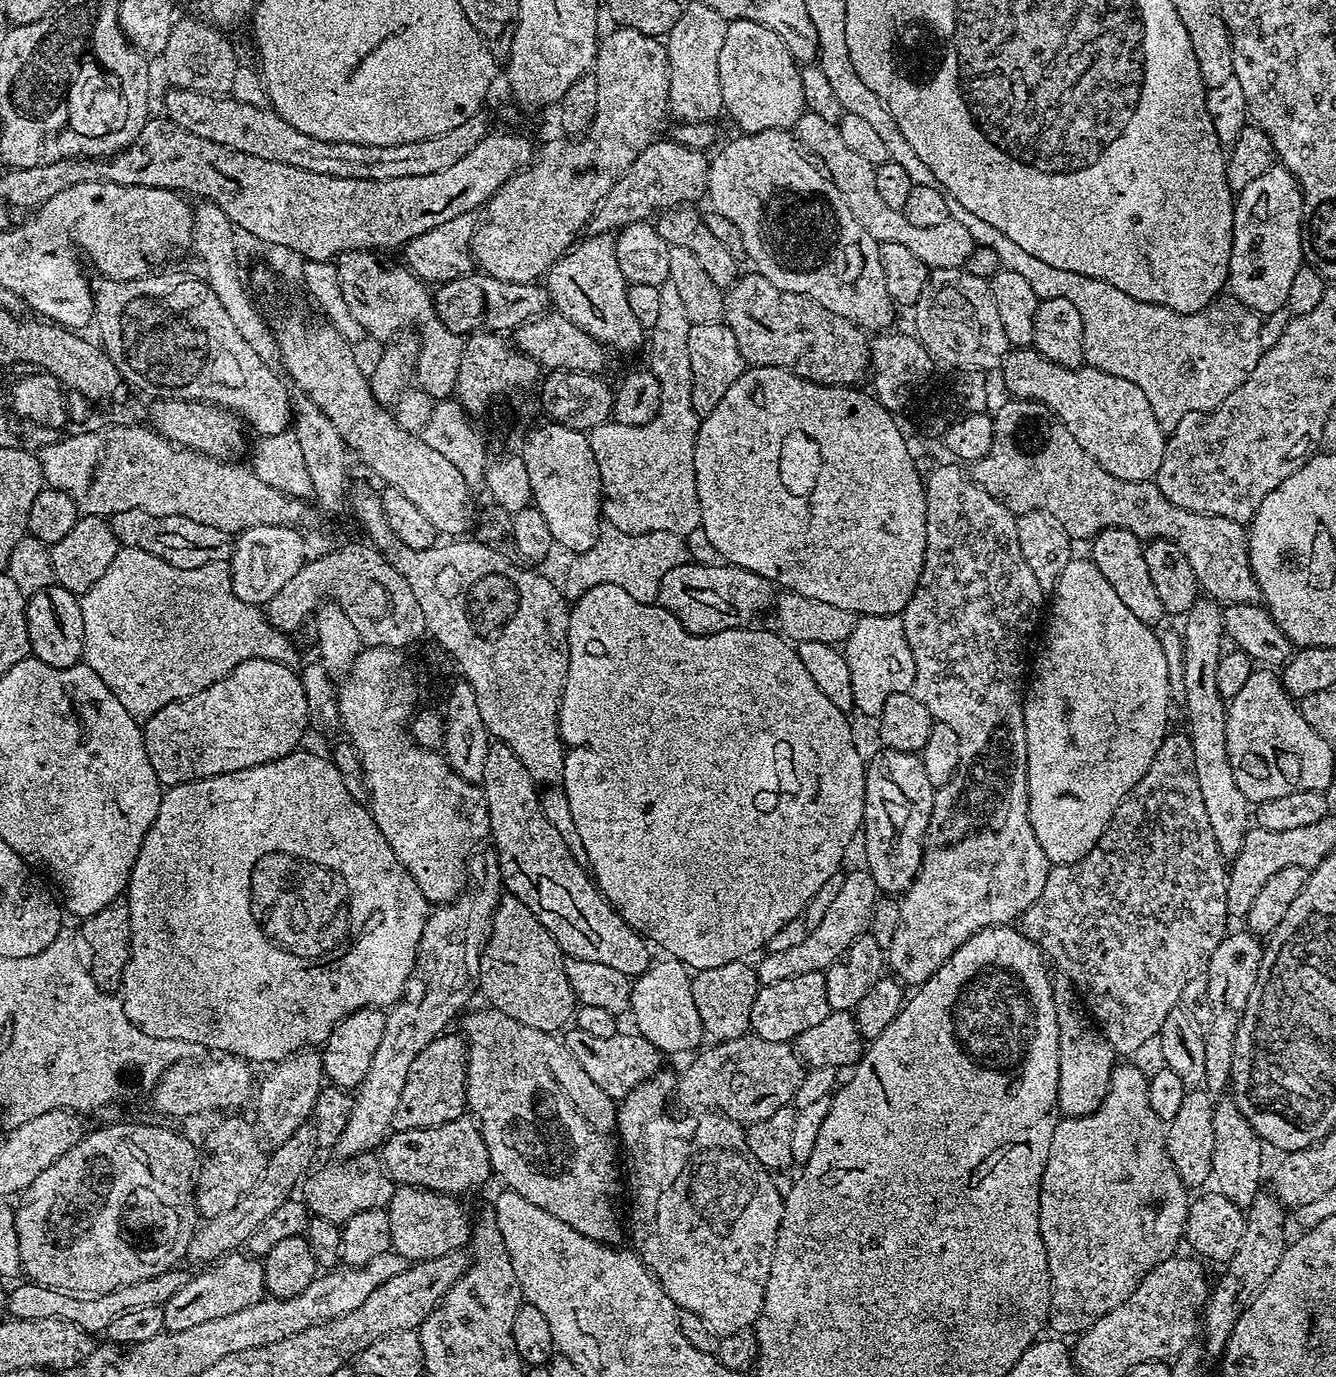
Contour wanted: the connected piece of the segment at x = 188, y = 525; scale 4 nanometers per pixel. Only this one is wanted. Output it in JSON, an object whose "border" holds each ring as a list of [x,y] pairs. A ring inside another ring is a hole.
{"border":[[[122,510],[107,517],[107,521],[114,538],[123,547],[146,550],[146,554],[154,554],[154,558],[162,558],[162,562],[170,562],[170,566],[178,566],[182,570],[219,564],[232,554],[234,540],[229,533],[218,530],[218,526],[194,522],[194,518],[146,514],[146,510]]]}

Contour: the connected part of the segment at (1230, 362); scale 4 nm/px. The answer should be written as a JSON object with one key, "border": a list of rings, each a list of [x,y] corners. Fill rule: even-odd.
{"border":[[[949,199],[948,215],[966,226],[981,249],[989,248],[1000,259],[1001,269],[1009,268],[1014,270],[1014,274],[1022,274],[1022,278],[1030,282],[1030,287],[1034,290],[1034,294],[1038,294],[1040,301],[1067,298],[1076,307],[1078,315],[1082,317],[1084,359],[1087,367],[1097,368],[1106,374],[1114,374],[1114,378],[1126,378],[1126,382],[1134,382],[1134,386],[1138,386],[1138,390],[1146,394],[1150,410],[1154,410],[1154,418],[1158,418],[1158,426],[1162,426],[1166,434],[1171,434],[1178,426],[1178,422],[1186,418],[1186,414],[1209,412],[1222,402],[1226,402],[1226,398],[1230,398],[1230,394],[1234,394],[1234,390],[1238,390],[1238,386],[1242,386],[1242,382],[1250,378],[1254,366],[1258,366],[1262,351],[1261,317],[1239,302],[1231,302],[1232,304],[1213,302],[1200,312],[1175,312],[1161,304],[1147,304],[1118,290],[1118,286],[1110,282],[1087,276],[1082,272],[1050,266],[1050,262],[1034,258],[1034,254],[1022,250],[1022,246],[1010,242],[1010,238],[1002,234],[1002,230],[994,230],[990,222],[982,222],[982,218],[970,214],[970,210],[962,206],[962,202]]]}

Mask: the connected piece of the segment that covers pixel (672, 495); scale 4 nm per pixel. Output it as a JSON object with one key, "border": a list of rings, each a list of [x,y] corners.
{"border":[[[667,282],[659,287],[660,313],[658,322],[650,329],[646,340],[648,348],[647,367],[658,378],[662,386],[662,406],[658,414],[646,426],[625,428],[623,426],[605,426],[595,428],[588,436],[597,459],[598,472],[601,475],[603,492],[602,516],[609,524],[626,532],[646,533],[650,531],[672,531],[676,535],[687,537],[688,533],[700,527],[700,503],[698,486],[694,474],[694,446],[700,429],[701,417],[696,415],[694,402],[690,402],[690,330],[692,323],[686,318],[686,309],[678,289]]]}

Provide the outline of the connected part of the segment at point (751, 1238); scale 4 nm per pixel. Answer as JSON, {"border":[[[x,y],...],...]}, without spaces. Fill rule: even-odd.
{"border":[[[663,1070],[643,1080],[636,1088],[632,1088],[619,1101],[616,1122],[618,1136],[628,1147],[628,1156],[632,1161],[626,1164],[626,1192],[632,1195],[632,1232],[630,1228],[631,1247],[634,1249],[640,1261],[652,1271],[652,1276],[666,1290],[666,1294],[676,1303],[677,1309],[698,1314],[702,1322],[717,1337],[729,1336],[735,1332],[751,1329],[760,1317],[760,1311],[764,1305],[764,1291],[766,1290],[766,1278],[770,1274],[770,1262],[774,1258],[774,1246],[778,1238],[778,1226],[782,1222],[784,1213],[784,1199],[778,1196],[771,1182],[772,1172],[754,1158],[754,1154],[748,1145],[748,1137],[745,1129],[736,1121],[716,1110],[708,1110],[703,1113],[701,1120],[675,1120],[664,1113],[664,1107],[668,1104],[668,1095],[674,1092],[674,1076]]]}

